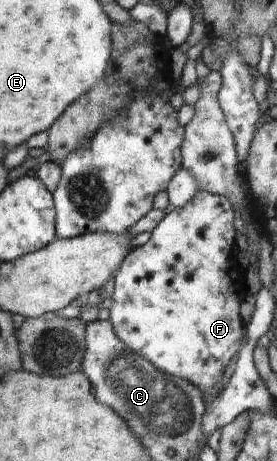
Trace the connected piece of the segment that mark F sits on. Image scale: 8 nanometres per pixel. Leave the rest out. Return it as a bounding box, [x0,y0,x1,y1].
[110,190,249,404]

